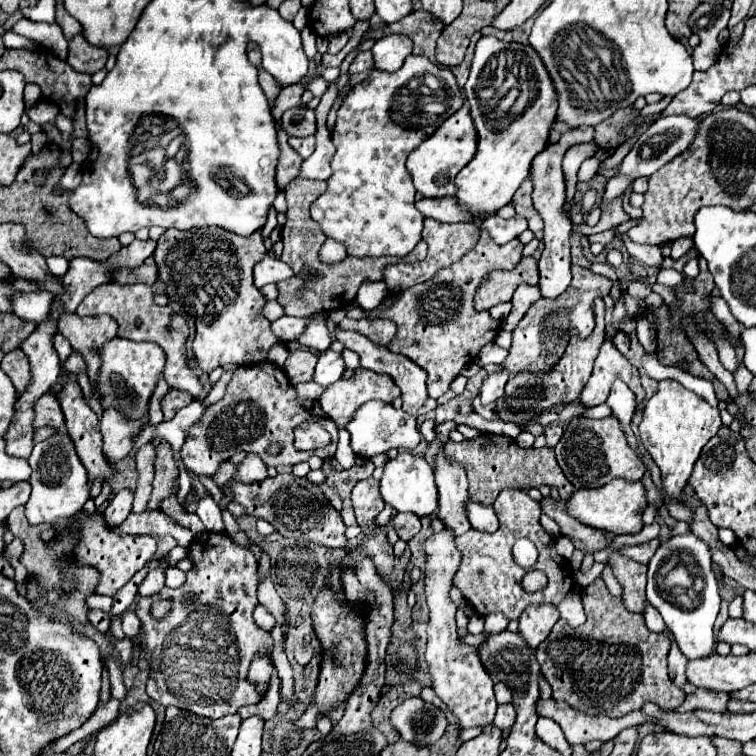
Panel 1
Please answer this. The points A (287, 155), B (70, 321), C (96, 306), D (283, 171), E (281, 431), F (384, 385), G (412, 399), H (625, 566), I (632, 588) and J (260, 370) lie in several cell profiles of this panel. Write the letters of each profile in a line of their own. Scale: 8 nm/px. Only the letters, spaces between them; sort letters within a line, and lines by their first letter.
A D
B
C
E J
F
G
H I

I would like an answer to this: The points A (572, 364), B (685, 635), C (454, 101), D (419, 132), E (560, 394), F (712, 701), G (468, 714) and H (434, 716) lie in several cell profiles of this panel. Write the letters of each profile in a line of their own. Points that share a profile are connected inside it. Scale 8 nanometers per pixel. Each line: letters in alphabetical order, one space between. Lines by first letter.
A E
B
C D
F
G
H

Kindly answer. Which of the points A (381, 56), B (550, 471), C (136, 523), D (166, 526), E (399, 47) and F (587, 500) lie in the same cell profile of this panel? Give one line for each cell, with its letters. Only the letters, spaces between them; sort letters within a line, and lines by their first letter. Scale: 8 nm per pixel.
A E
B
C D
F

